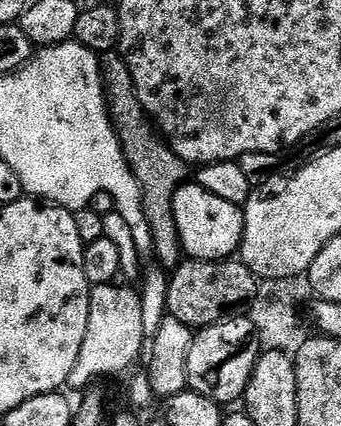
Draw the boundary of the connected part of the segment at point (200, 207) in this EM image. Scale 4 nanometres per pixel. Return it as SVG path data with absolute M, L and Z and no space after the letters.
M194 182L182 183L171 196L171 219L177 229L181 251L195 260L228 260L238 251L243 239L243 212L236 203L225 201L216 191L209 192Z

